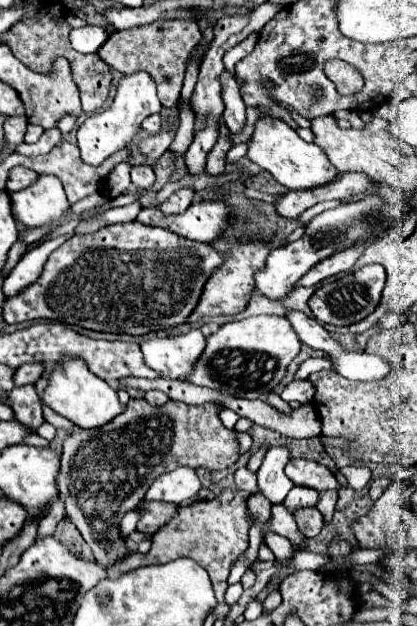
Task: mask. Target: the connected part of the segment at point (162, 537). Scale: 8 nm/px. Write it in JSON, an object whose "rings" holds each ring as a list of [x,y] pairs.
{"rings":[[[225,491],[213,501],[195,501],[187,507],[179,507],[177,515],[169,521],[169,525],[161,527],[155,533],[153,547],[149,553],[131,553],[121,565],[117,565],[117,573],[129,573],[137,567],[143,565],[159,565],[159,563],[169,563],[179,557],[189,557],[197,561],[211,577],[211,583],[215,587],[215,597],[217,603],[225,603],[225,591],[229,587],[227,575],[229,567],[235,561],[237,555],[241,555],[247,545],[249,545],[249,527],[253,521],[247,517],[247,499],[239,495],[237,491]]]}

